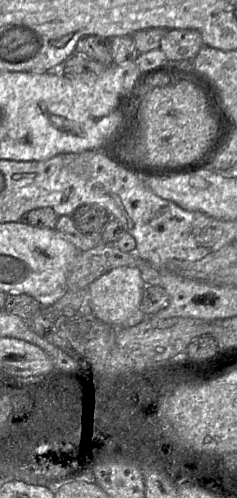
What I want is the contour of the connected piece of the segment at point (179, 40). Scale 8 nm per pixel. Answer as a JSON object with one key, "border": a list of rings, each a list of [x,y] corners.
{"border":[[[169,29],[160,40],[159,49],[167,60],[193,60],[205,46],[201,34],[194,29]]]}

